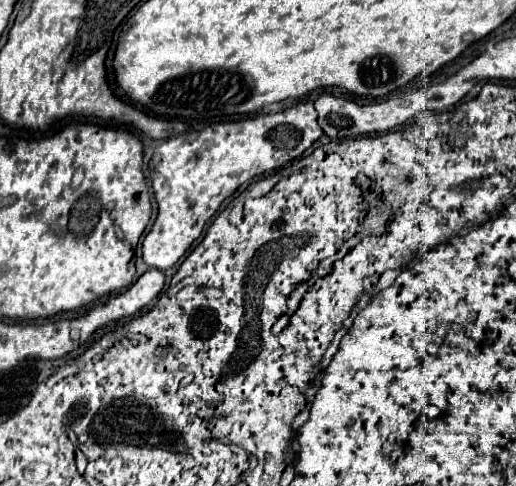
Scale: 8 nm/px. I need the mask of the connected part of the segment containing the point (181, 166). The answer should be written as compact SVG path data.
M312 102L292 106L278 114L260 114L254 118L246 118L238 121L219 122L206 126L201 131L185 132L162 142L156 146L152 162L150 162L150 180L154 188L154 196L158 202L158 216L152 226L152 230L146 234L142 242L144 262L150 268L168 270L172 268L184 252L190 248L190 244L202 234L204 224L216 214L220 204L230 198L238 186L244 182L262 176L270 170L282 168L284 164L298 158L306 148L310 148L318 138L322 136L322 128L316 120L316 110Z

